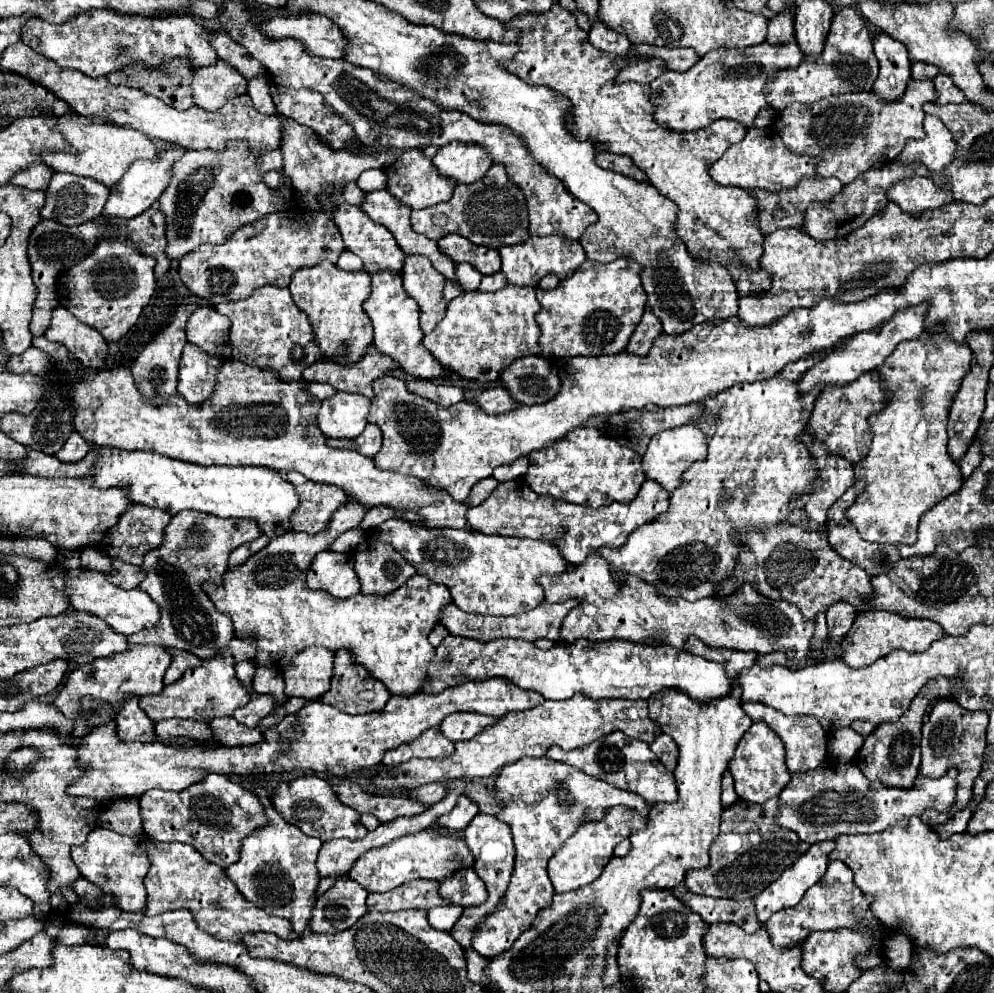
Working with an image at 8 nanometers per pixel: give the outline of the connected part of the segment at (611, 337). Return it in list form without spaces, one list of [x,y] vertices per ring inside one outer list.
[[[586,259],[580,265],[580,271],[568,277],[568,281],[560,281],[560,285],[550,291],[538,289],[538,301],[542,305],[536,315],[536,323],[542,331],[538,339],[538,355],[544,359],[558,357],[558,361],[578,355],[614,355],[624,351],[646,309],[646,293],[640,283],[640,265],[632,259],[616,259],[610,263],[592,263]]]

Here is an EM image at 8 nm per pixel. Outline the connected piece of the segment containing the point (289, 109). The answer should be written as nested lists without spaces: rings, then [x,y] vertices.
[[[272,85],[270,95],[280,115],[314,129],[324,141],[328,139],[332,147],[342,149],[348,139],[356,139],[352,127],[344,119],[328,111],[328,107],[322,103],[320,93],[310,89],[280,89]]]

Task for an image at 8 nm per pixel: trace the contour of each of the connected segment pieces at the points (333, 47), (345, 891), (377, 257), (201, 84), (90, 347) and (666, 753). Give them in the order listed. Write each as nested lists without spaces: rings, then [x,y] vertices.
[[[296,15],[296,17],[276,17],[264,21],[260,33],[268,39],[296,39],[302,47],[316,57],[342,59],[344,37],[340,29],[324,15]]]
[[[338,879],[324,895],[316,899],[316,905],[312,909],[312,917],[308,921],[310,931],[314,933],[338,933],[348,927],[352,927],[364,913],[366,913],[366,897],[368,891],[364,891],[356,881],[352,879]]]
[[[342,203],[334,209],[334,221],[342,233],[344,245],[362,259],[364,271],[368,271],[368,273],[376,273],[376,271],[398,273],[402,269],[404,251],[396,245],[396,239],[392,237],[392,233],[384,225],[378,225],[372,219],[368,219],[368,215],[362,209],[352,207],[348,203]]]
[[[218,61],[210,67],[200,67],[192,77],[194,105],[206,111],[220,109],[228,99],[246,93],[248,81],[228,63]]]
[[[54,307],[50,327],[44,335],[50,341],[62,343],[68,351],[72,351],[72,357],[86,367],[96,369],[106,359],[106,339],[96,329],[80,323],[66,307]]]
[[[658,735],[656,741],[652,743],[652,751],[660,759],[660,763],[664,763],[664,767],[668,767],[670,771],[674,771],[676,761],[678,761],[678,747],[674,745],[674,739],[672,737]]]

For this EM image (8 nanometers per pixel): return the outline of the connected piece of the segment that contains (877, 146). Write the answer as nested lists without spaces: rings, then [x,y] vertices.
[[[910,81],[904,97],[896,103],[878,101],[874,93],[846,93],[830,101],[822,99],[814,105],[796,103],[778,111],[776,129],[790,151],[818,157],[818,175],[836,177],[846,185],[864,171],[892,163],[908,139],[924,137],[924,103],[932,99],[936,99],[932,81]]]

